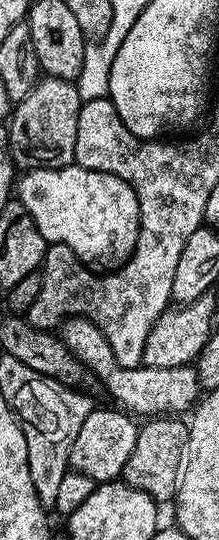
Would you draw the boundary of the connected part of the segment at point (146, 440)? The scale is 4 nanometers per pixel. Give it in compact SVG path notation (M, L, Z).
M153 416L146 422L149 423L137 431L135 448L131 456L127 456L121 478L131 488L139 488L139 492L147 492L147 496L159 504L165 504L168 498L170 501L177 497L177 483L185 461L185 445L189 439L189 423L177 416Z

